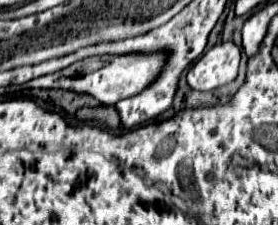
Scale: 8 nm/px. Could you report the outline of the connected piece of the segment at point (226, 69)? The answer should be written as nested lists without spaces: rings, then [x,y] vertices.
[[[217,43],[187,73],[187,83],[195,91],[213,91],[237,77],[241,49],[233,43]]]

